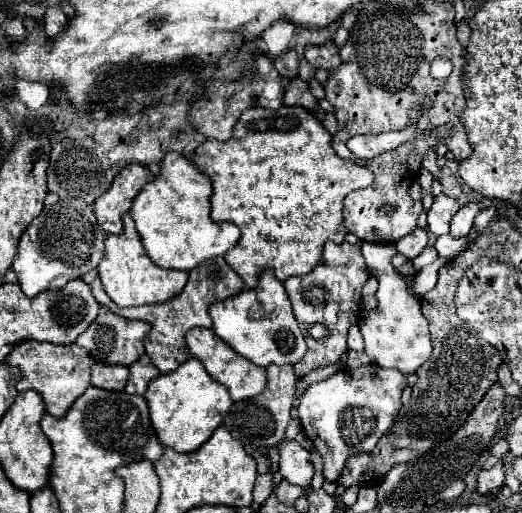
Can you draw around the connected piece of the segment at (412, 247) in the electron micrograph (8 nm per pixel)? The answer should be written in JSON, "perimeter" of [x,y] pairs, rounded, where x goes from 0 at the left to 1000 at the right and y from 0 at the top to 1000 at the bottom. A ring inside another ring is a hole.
{"perimeter":[[[795,444],[795,452],[787,452],[784,460],[768,464],[757,476],[761,491],[768,491],[780,507],[791,507],[799,495],[807,495],[814,480],[818,480],[818,452],[807,444]]]}

